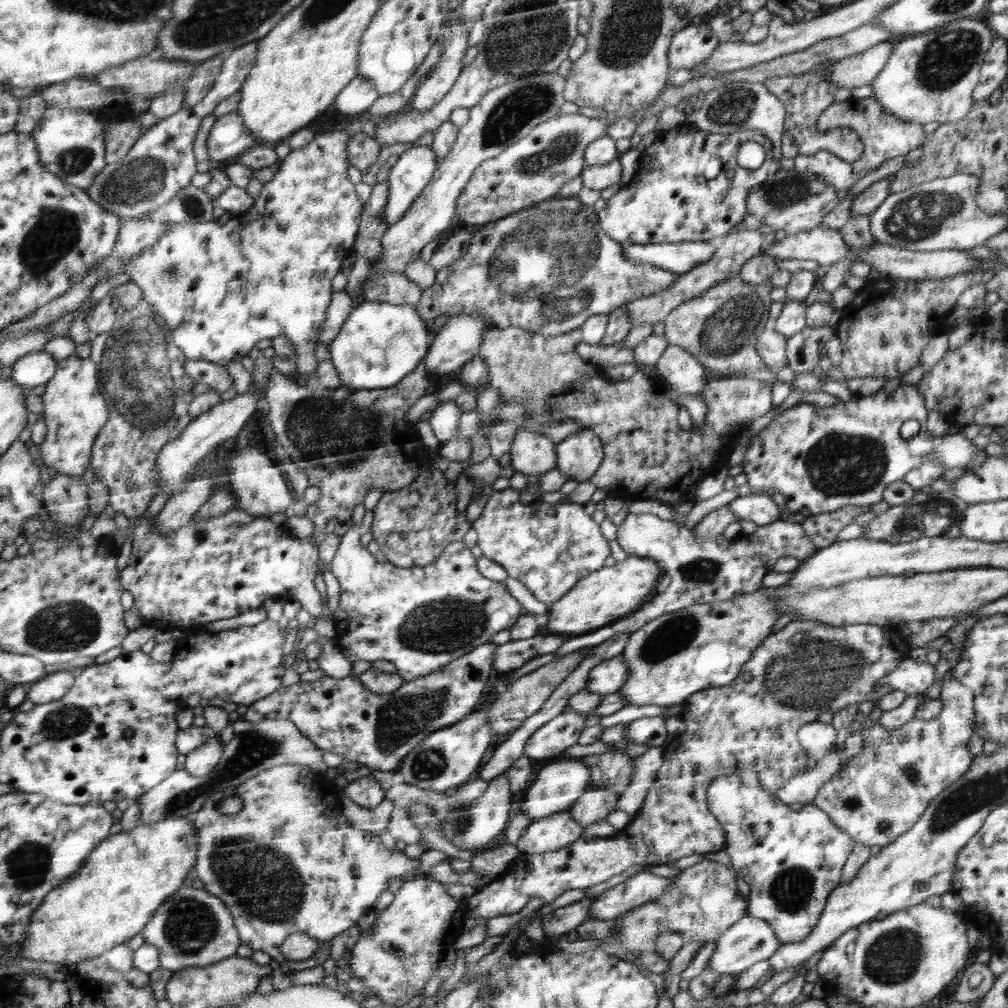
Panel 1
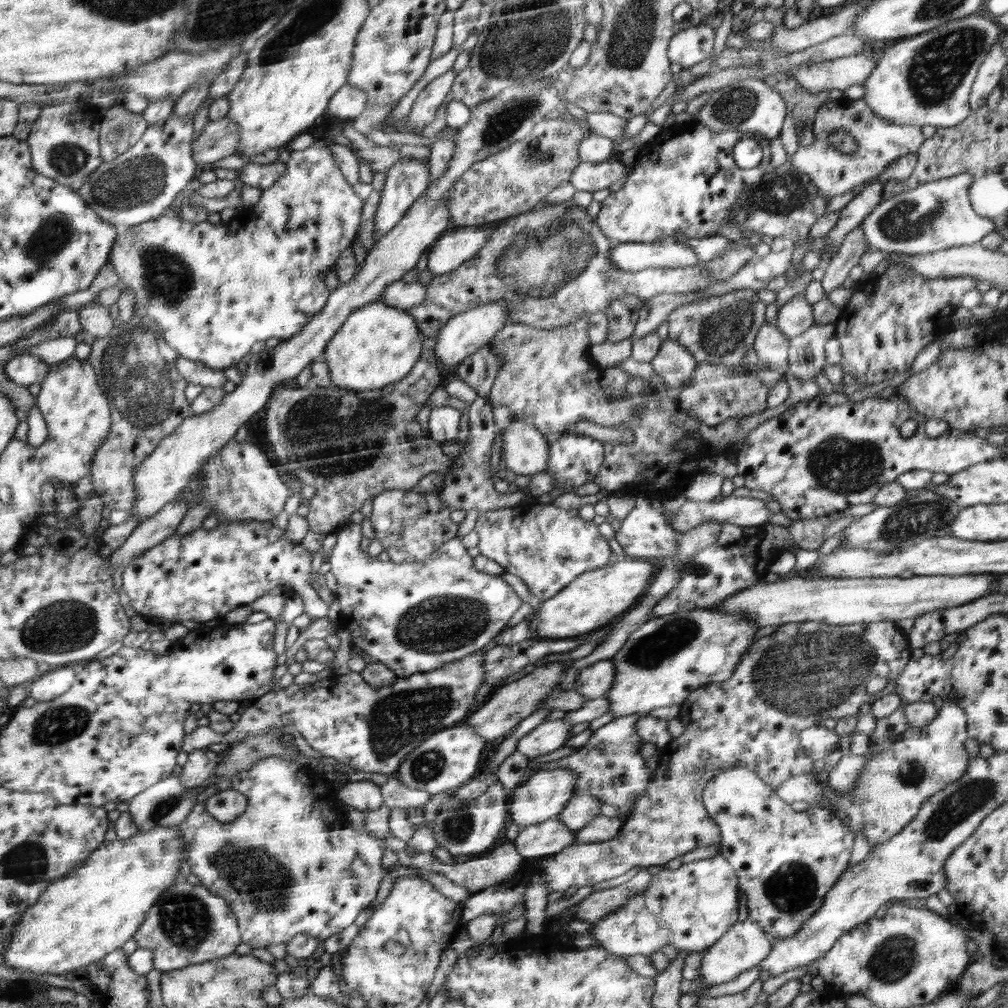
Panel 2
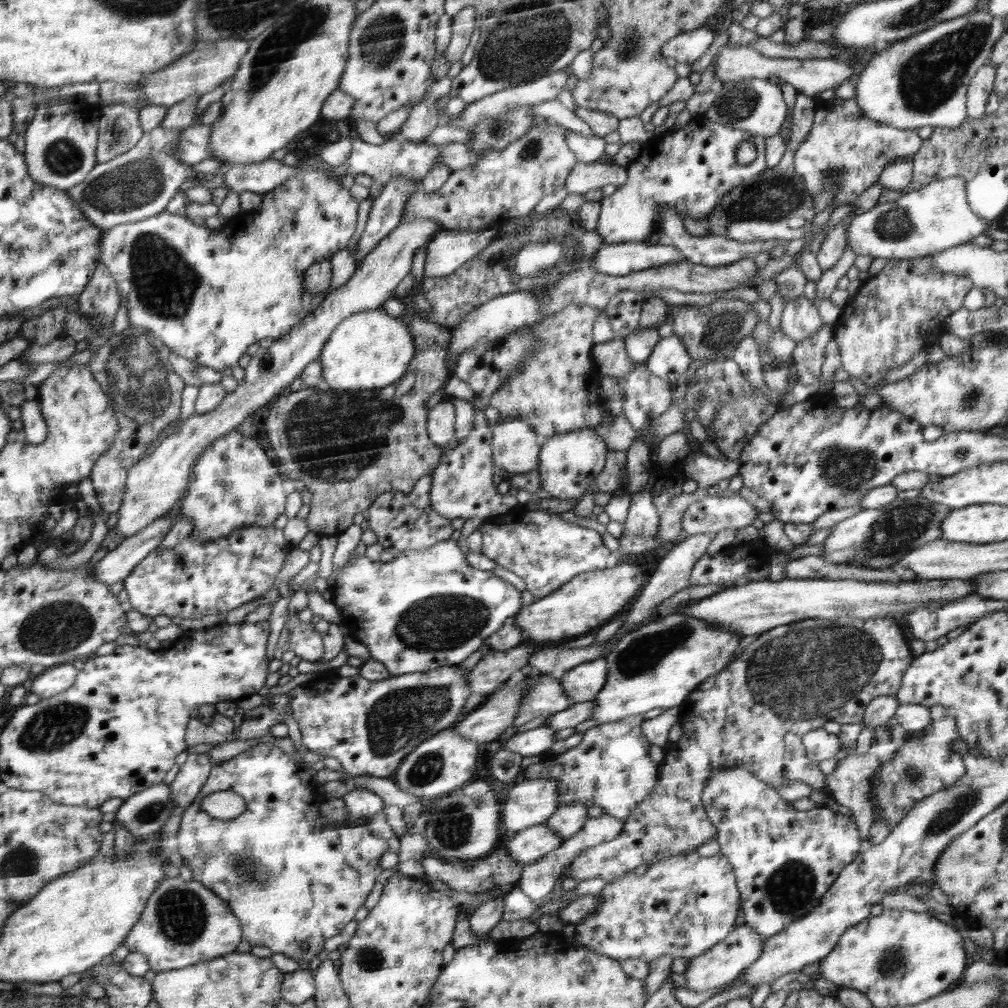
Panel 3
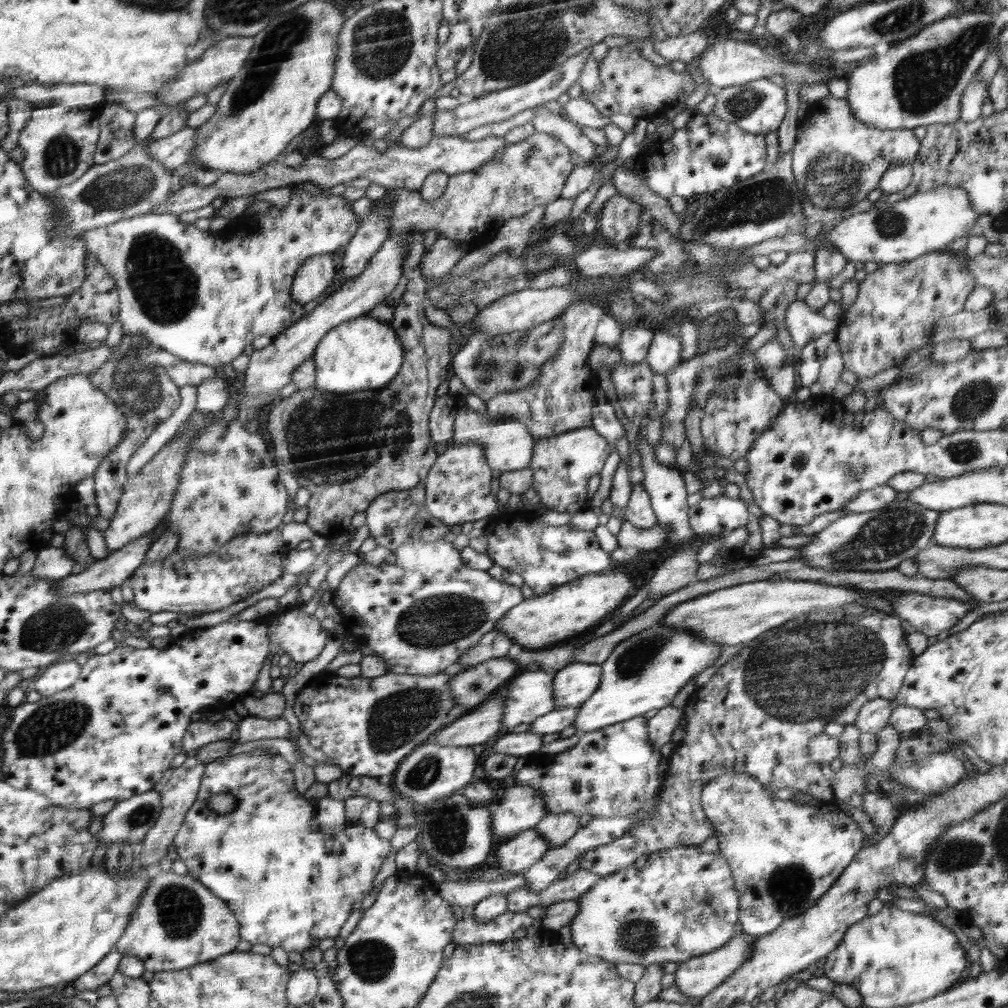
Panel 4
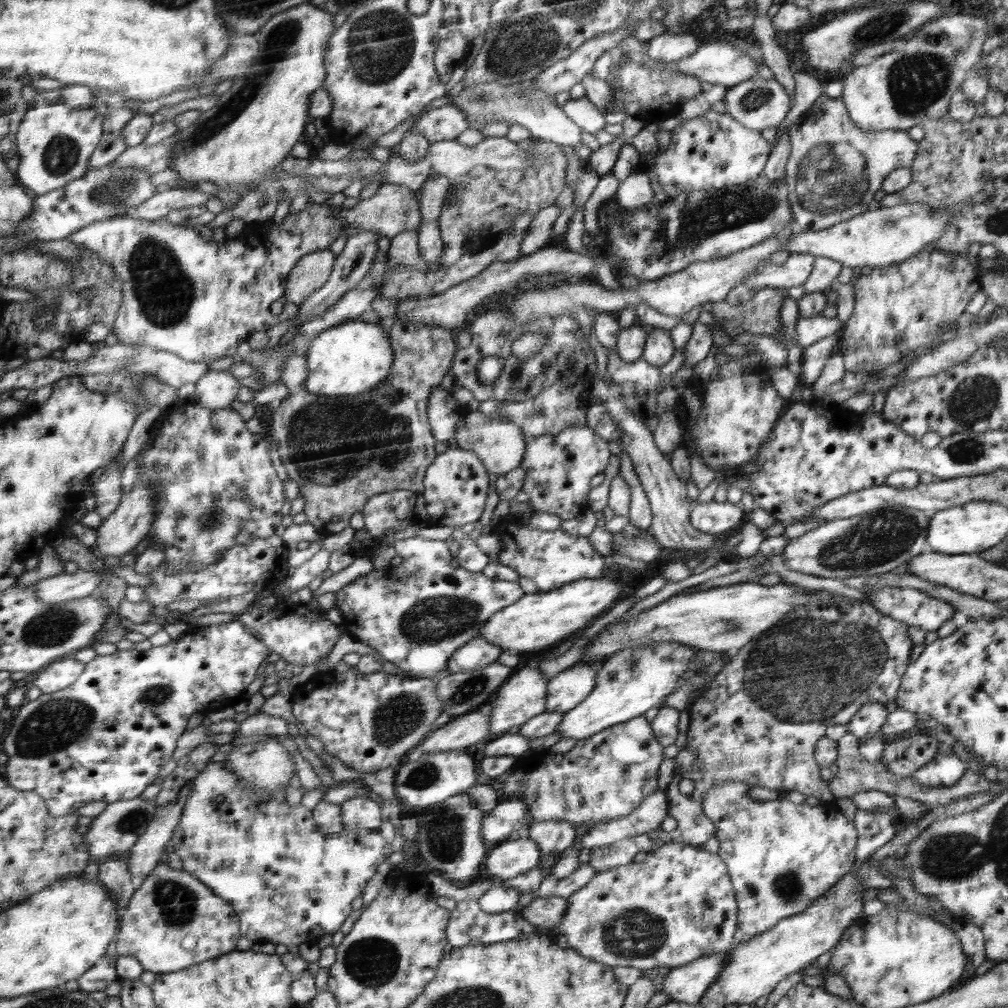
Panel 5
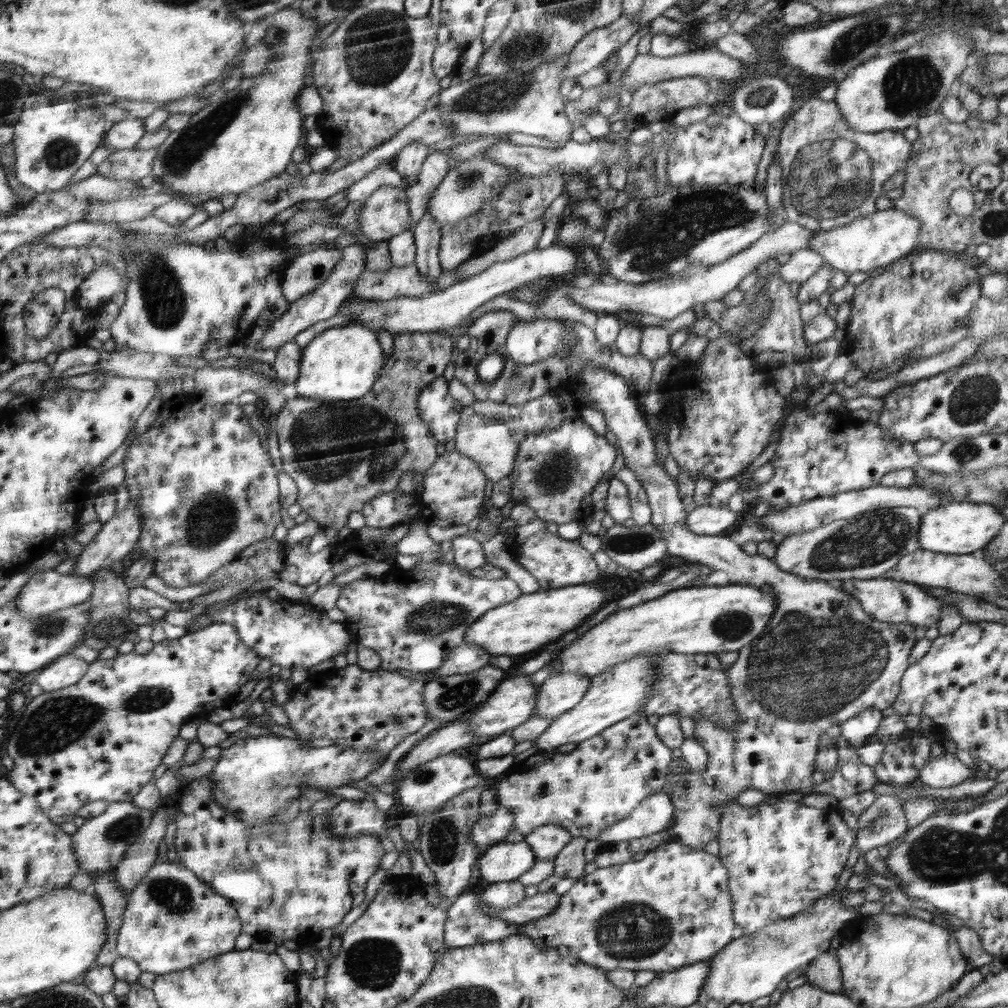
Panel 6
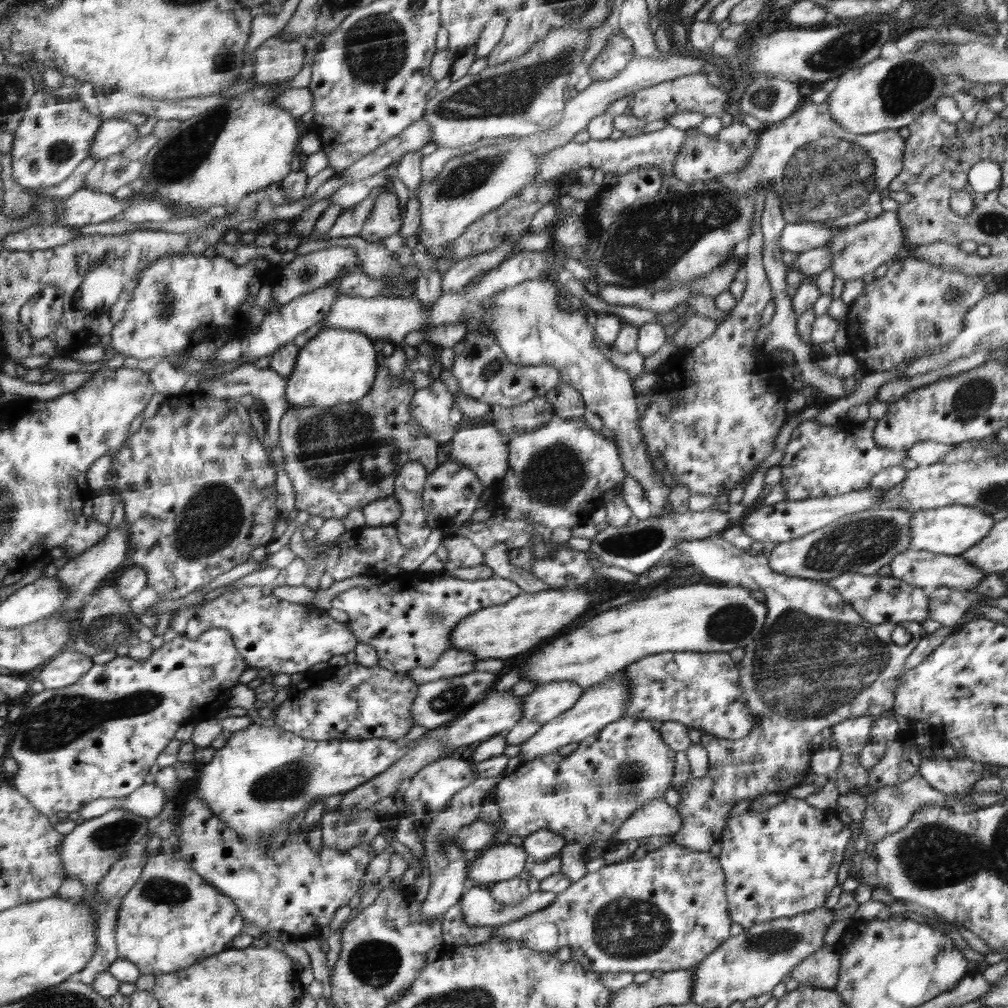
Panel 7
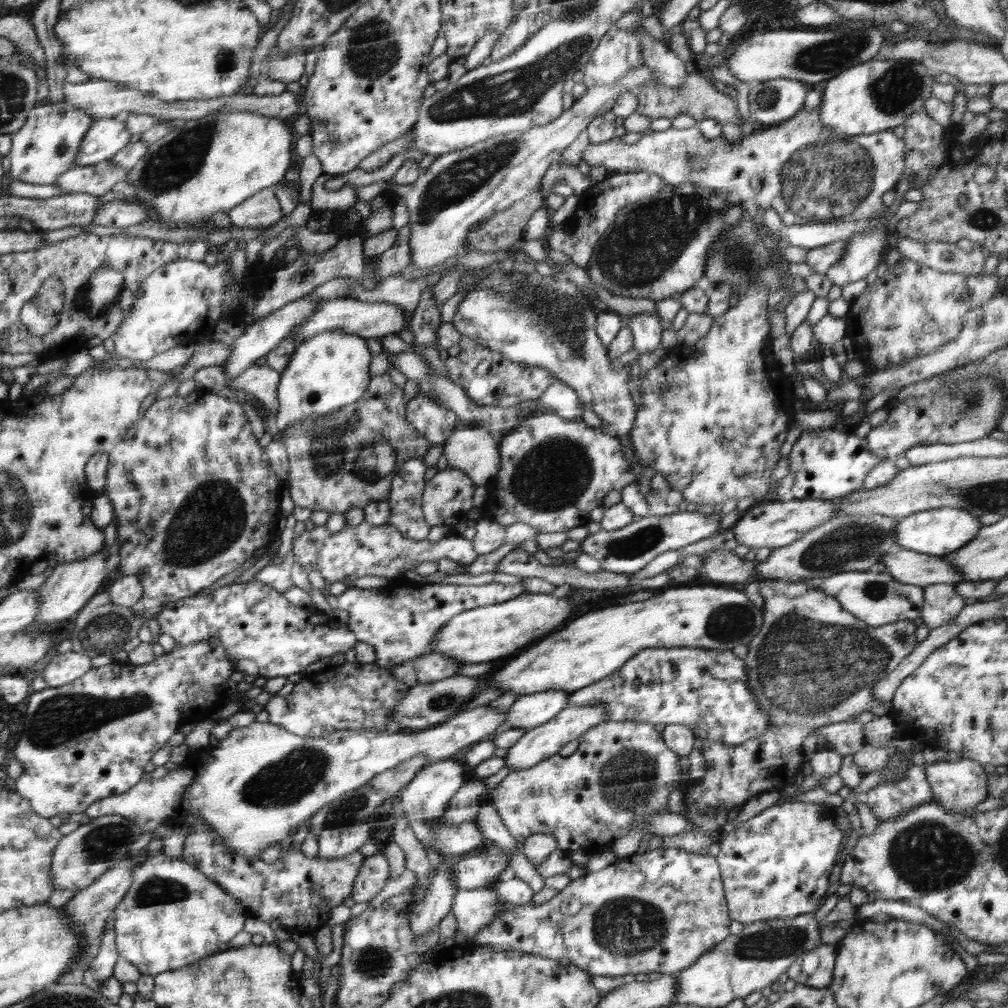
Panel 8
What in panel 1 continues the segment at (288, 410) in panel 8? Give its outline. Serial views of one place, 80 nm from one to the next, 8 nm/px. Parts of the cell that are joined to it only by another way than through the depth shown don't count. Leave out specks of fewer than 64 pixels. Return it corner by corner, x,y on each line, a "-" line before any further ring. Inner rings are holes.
364,301
353,309
338,336
327,345
328,360
338,373
340,386
354,390
393,387
422,364
431,346
428,333
416,305

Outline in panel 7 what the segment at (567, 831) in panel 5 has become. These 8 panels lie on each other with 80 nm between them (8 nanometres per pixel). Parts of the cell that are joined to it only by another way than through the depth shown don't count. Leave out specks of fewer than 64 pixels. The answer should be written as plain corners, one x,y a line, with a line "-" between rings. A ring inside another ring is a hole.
541,829
523,839
523,848
528,852
528,866
548,860
566,846
564,837
557,832

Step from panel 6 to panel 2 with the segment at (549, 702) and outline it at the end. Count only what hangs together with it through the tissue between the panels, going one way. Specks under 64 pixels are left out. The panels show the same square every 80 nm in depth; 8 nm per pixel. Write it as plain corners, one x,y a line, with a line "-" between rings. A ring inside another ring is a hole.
599,660
581,670
576,676
573,690
588,701
605,696
615,679
612,661

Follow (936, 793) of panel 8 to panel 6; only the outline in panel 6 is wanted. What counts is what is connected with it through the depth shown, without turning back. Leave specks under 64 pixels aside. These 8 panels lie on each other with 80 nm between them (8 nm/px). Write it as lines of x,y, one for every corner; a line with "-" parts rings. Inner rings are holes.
939,753
937,757
928,760
917,777
932,788
950,788
975,776
977,766
975,763
973,768
969,768
958,759
956,753

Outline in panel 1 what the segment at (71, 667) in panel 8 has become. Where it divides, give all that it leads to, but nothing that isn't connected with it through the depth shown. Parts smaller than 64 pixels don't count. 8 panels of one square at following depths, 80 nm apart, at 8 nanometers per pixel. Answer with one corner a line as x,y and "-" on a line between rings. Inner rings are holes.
69,670
54,672
32,685
26,696
36,705
60,700
70,690
74,681
75,677

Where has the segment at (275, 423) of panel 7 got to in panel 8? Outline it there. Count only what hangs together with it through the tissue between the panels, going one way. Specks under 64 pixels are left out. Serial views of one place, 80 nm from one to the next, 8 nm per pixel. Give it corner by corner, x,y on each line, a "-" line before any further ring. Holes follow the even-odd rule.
256,364
244,369
238,376
227,380
228,391
242,391
248,396
257,397
265,404
275,420
278,418
277,390
281,373
268,365
258,366

